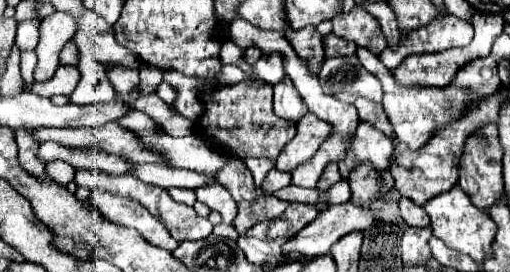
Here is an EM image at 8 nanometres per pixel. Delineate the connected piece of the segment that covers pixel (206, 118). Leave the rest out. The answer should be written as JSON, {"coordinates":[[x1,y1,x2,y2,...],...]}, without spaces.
{"coordinates":[[251,79,235,85,215,83,211,89,201,91,201,97,203,115,197,121,197,129,203,131,205,137,215,139,225,153,231,153,231,157,267,157,275,161,295,135,293,121,285,121,273,115,273,88,268,83]]}

